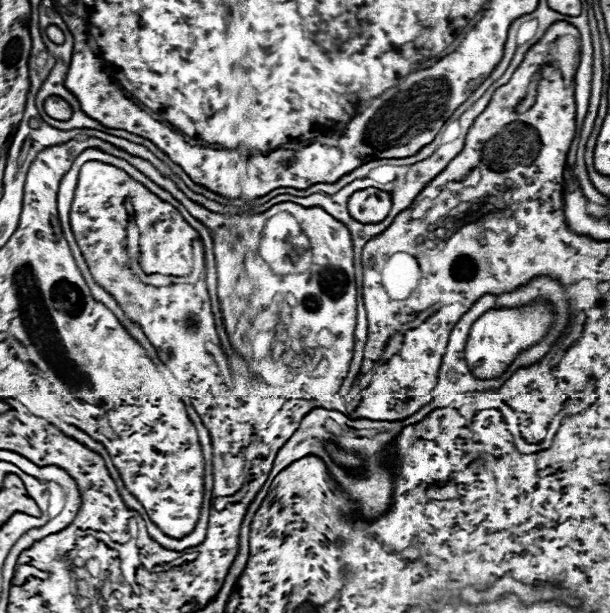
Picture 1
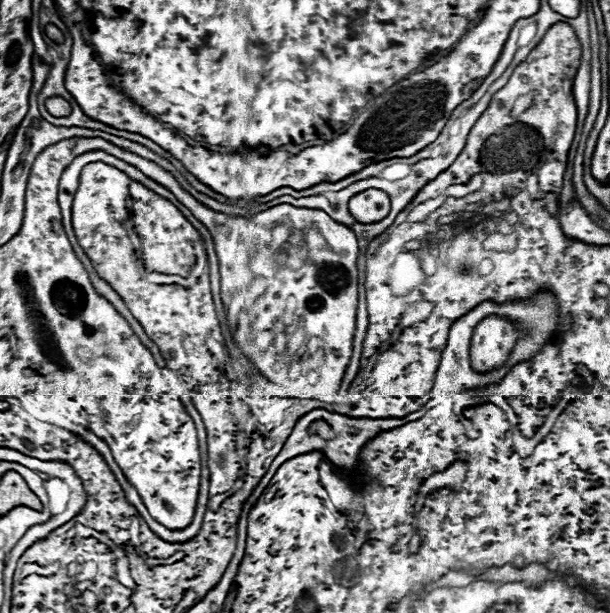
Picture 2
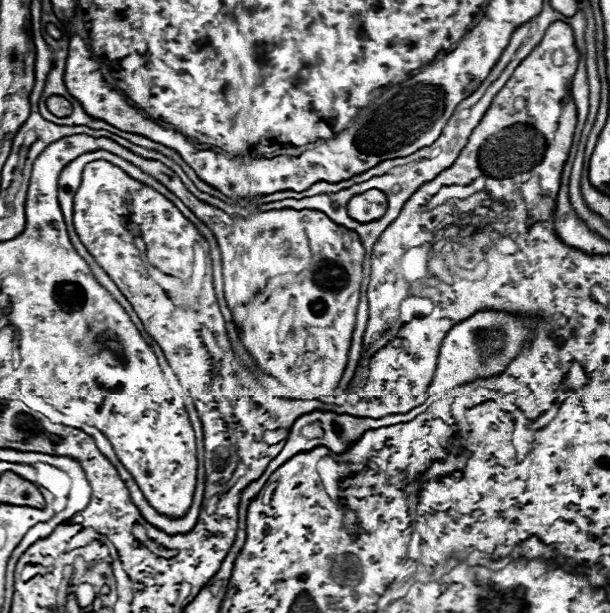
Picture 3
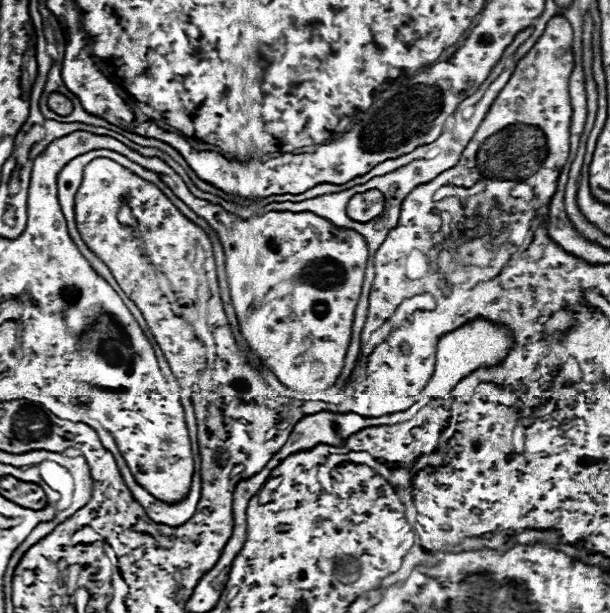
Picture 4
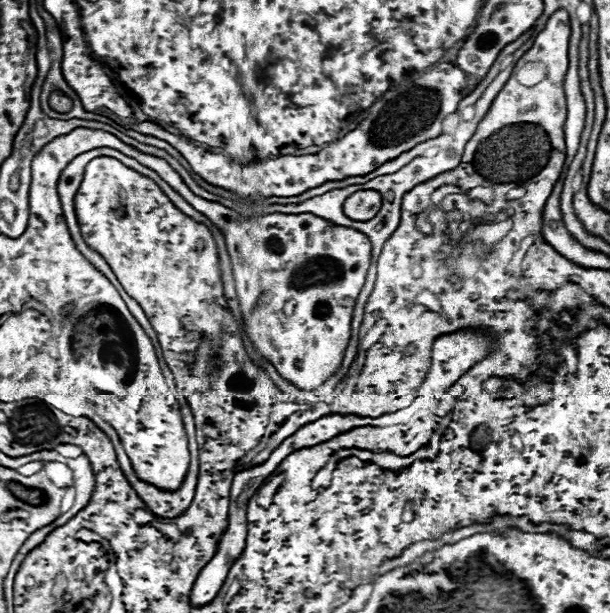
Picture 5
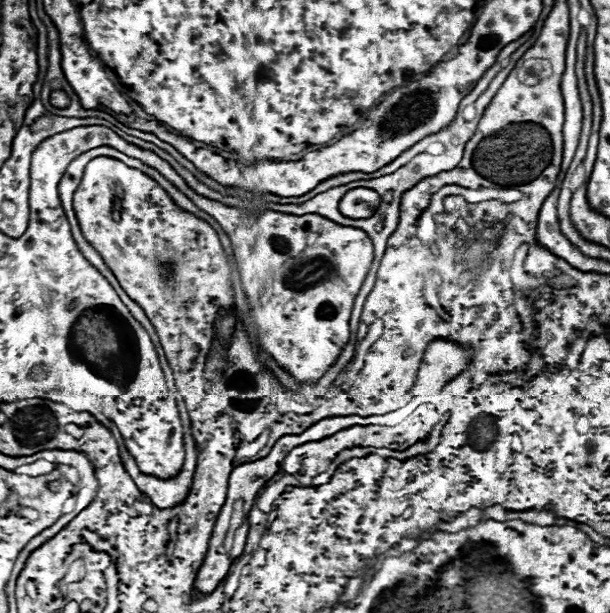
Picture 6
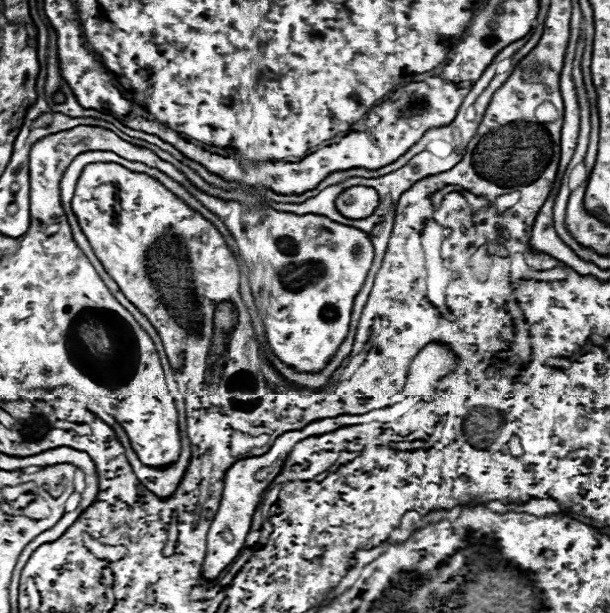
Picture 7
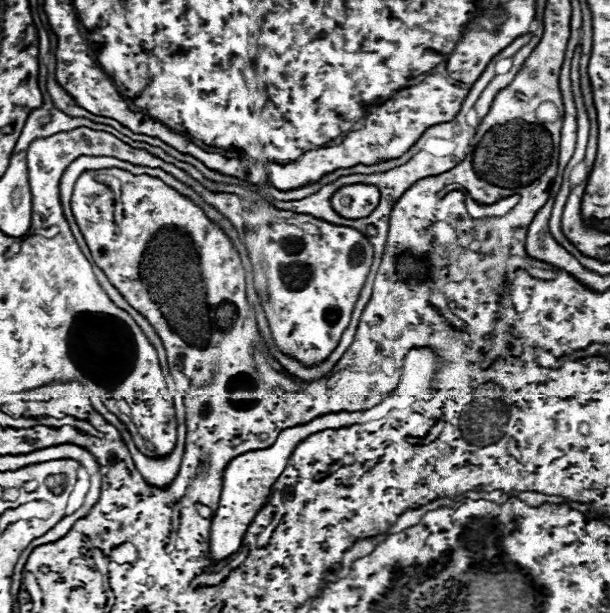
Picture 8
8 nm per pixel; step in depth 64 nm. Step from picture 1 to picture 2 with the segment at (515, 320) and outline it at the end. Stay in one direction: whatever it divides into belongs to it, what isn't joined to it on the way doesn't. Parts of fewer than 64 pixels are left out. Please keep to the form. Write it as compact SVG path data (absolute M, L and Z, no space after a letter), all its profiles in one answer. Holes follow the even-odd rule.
M486 316L472 334L470 362L476 372L500 368L518 342L520 330L504 316Z

